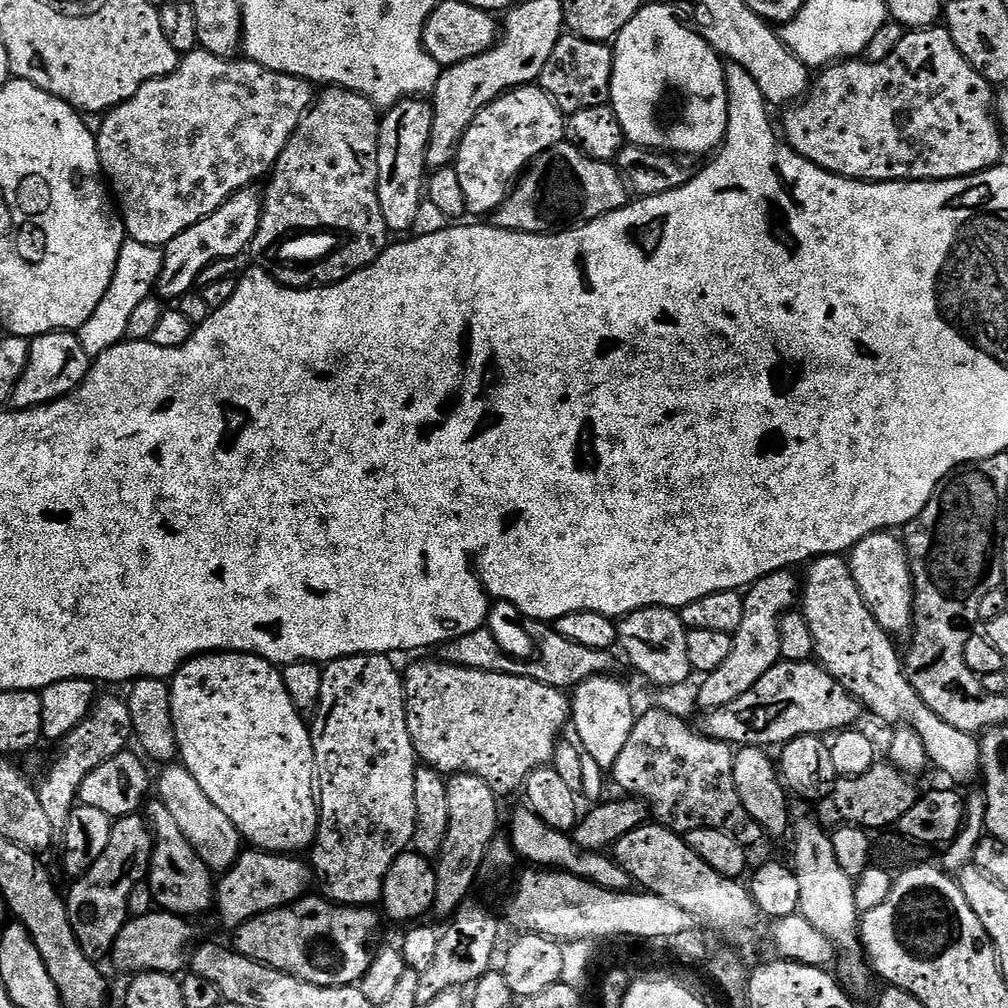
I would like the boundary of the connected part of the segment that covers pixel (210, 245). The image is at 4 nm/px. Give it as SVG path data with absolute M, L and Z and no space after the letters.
M249 186L237 192L217 212L202 218L194 226L182 230L178 238L174 238L163 249L164 261L162 270L156 279L155 295L165 302L179 302L188 292L197 287L197 280L207 267L224 257L239 257L239 252L249 251L254 234L258 230L260 215L264 209L264 201Z

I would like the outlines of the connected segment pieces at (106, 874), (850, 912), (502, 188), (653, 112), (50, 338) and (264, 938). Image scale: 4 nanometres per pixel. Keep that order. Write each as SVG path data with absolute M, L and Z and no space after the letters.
M143 815L119 817L110 830L110 842L106 850L102 850L102 858L90 866L90 870L75 881L76 884L66 892L66 903L70 914L70 926L74 926L74 934L78 934L78 946L86 950L86 958L97 962L107 961L112 955L112 947L128 919L128 899L134 886L145 883L148 868L152 865L152 829Z
M815 819L812 820L800 820L797 824L795 821L794 824L794 836L796 832L794 871L800 891L799 915L804 916L806 922L810 922L810 926L814 926L836 947L841 972L839 975L843 983L853 993L864 992L871 986L872 980L874 981L874 972L866 959L864 945L860 942L862 914L854 902L856 886L853 877L848 876L846 870L838 866L838 858L834 858L831 835Z
M539 86L513 88L490 102L474 118L456 151L454 167L466 193L468 212L476 218L491 217L503 206L513 181L537 156L561 143L565 136L565 112Z
M645 3L638 14L634 14L634 18L630 18L630 22L626 22L626 26L616 35L612 53L610 103L614 114L618 114L618 122L622 122L627 143L663 150L680 158L707 157L719 149L724 142L724 135L728 133L725 61L695 27L687 28L676 17L677 9L673 8L668 4Z
M75 331L47 332L31 337L30 358L22 378L18 378L18 386L14 386L11 407L16 410L37 408L40 404L63 400L88 377L89 367L90 357L82 350L82 342Z
M305 895L284 908L262 912L239 925L235 929L236 951L294 978L314 982L314 986L350 988L359 985L372 965L372 939L380 928L381 917L376 917L368 906L333 904L323 895L312 895Z

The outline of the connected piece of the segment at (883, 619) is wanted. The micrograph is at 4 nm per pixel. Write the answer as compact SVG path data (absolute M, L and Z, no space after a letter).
M888 530L872 532L852 547L847 562L854 574L854 582L878 626L882 626L882 630L893 638L899 638L903 632L905 635L912 627L916 594L912 591L912 571L903 539Z

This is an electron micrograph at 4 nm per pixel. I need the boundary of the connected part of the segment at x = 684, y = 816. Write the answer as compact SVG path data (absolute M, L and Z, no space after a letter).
M652 708L649 712L641 711L636 717L636 724L630 732L626 746L612 766L611 779L613 776L617 786L625 788L629 797L643 802L651 819L661 828L669 828L677 834L687 834L703 828L720 828L724 832L735 834L745 846L765 839L764 829L758 822L754 822L754 818L750 818L738 798L732 769L733 745L712 740L693 725L692 728L682 717L675 716L672 712L663 712L660 708Z

